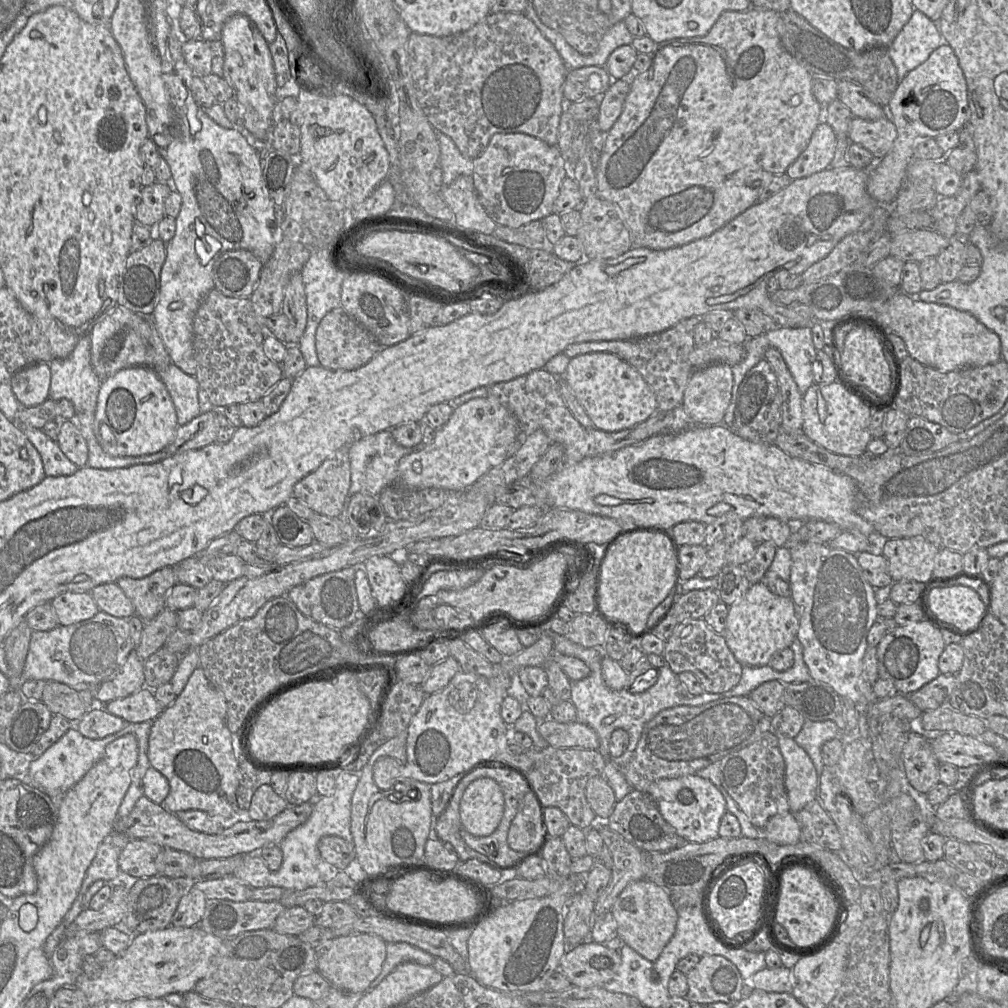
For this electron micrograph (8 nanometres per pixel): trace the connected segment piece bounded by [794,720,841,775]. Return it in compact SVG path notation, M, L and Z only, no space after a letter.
M805 720L801 731L794 739L808 753L820 775L825 767L821 748L826 741L839 736L841 736L841 731L831 720Z

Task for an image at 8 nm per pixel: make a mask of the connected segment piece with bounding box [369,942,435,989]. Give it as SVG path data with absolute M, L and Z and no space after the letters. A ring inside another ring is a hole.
M405 942L387 943L386 959L380 974L372 981L369 989L374 989L398 965L413 962L422 966L432 966L433 957L422 949Z

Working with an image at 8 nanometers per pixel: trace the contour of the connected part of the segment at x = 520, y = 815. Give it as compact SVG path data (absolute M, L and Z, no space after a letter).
M529 791L514 817L508 831L507 842L522 856L537 852L543 845L545 831L542 824L541 805L534 791Z

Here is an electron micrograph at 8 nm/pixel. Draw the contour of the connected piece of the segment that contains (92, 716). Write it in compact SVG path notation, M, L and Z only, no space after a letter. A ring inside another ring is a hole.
M90 709L78 722L78 731L89 739L102 739L114 734L129 724L105 709Z

